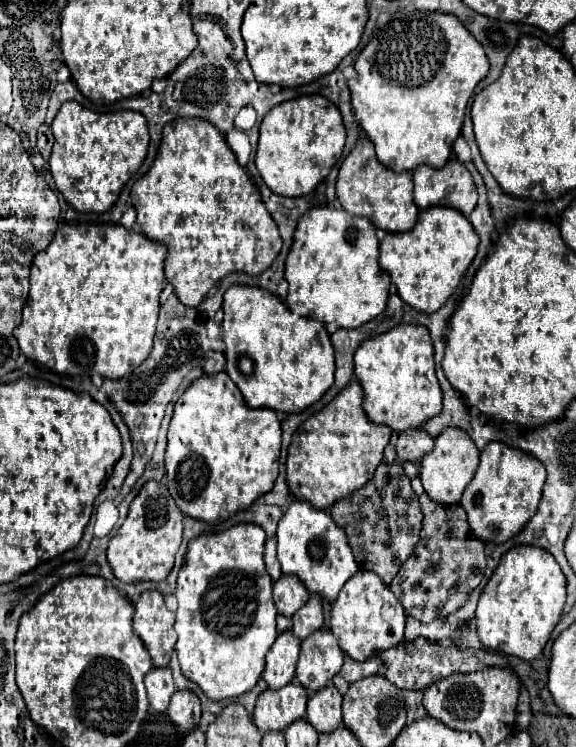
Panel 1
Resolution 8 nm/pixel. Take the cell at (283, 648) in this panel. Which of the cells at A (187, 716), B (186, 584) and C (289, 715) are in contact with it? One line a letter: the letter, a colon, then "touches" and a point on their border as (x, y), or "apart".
A: apart
B: touches (267, 653)
C: touches (281, 687)

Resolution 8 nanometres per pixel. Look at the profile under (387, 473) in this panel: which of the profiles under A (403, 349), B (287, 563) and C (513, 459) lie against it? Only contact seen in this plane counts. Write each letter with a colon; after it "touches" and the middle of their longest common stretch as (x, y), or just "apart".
A: apart
B: touches (345, 538)
C: apart

